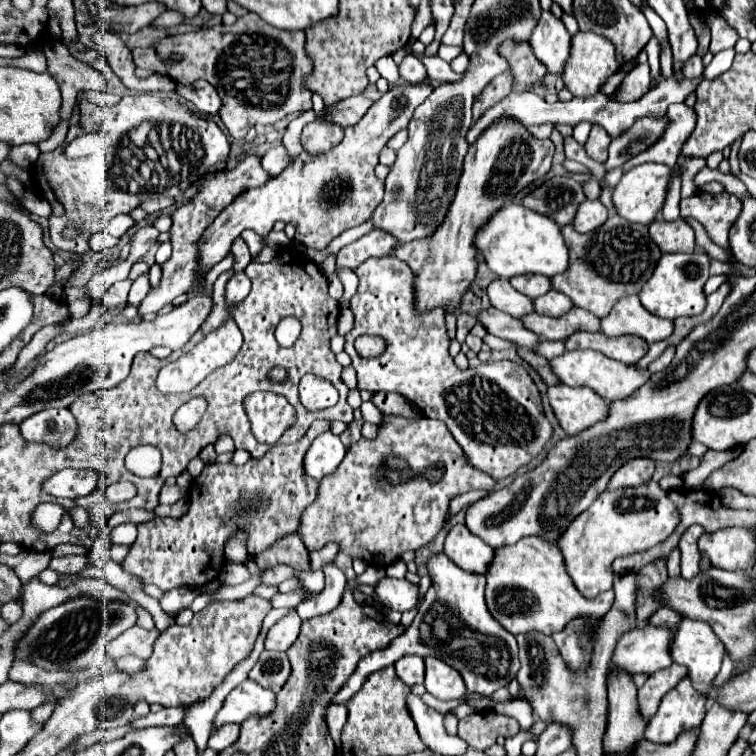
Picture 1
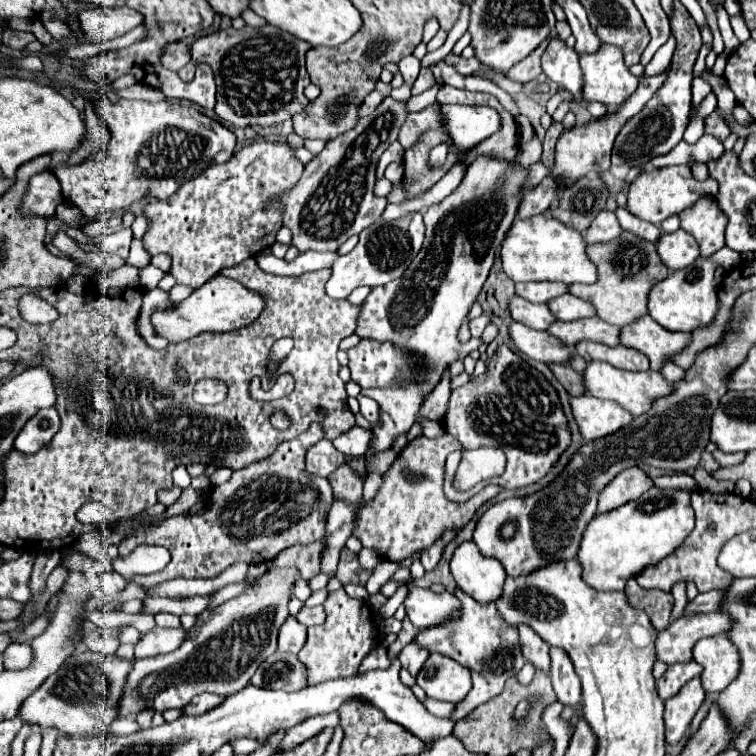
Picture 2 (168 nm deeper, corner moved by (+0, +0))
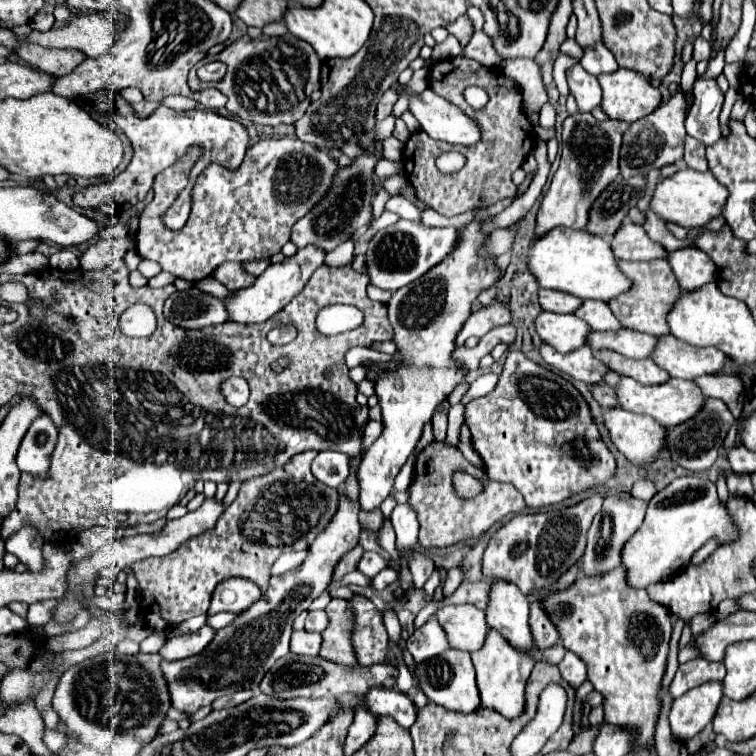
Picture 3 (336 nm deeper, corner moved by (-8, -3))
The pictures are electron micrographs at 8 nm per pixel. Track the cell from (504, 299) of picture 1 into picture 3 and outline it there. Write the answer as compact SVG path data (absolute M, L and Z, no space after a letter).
M542 312L536 318L536 330L546 344L564 354L586 346L590 334L590 326L578 316L552 312Z

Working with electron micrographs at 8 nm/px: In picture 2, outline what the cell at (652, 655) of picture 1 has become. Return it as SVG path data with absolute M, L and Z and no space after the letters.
M718 611L680 617L672 621L666 629L658 631L656 659L666 665L688 663L692 659L692 645L696 645L698 639L724 631L728 631L728 615Z

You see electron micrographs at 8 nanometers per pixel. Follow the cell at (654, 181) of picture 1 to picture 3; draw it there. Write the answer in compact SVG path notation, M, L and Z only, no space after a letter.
M684 168L676 172L672 178L666 178L656 186L652 198L652 210L660 214L666 222L674 222L690 230L690 228L702 228L708 224L708 220L720 218L726 200L728 200L728 190L724 188L724 184L720 184L714 178L710 170L698 172L692 168Z

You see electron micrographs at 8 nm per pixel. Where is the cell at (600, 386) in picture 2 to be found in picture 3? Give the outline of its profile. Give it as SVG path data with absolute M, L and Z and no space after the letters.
M624 376L620 386L616 388L616 394L624 410L652 416L666 428L674 428L678 424L684 424L684 420L690 420L692 416L696 416L696 412L700 412L700 406L704 406L704 398L706 398L700 386L696 386L696 382L678 380L678 378L670 378L666 384L658 384L658 386L644 386L634 378Z

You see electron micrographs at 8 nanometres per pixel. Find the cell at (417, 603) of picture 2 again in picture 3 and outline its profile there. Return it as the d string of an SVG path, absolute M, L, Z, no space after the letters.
M472 604L444 606L436 612L436 618L448 634L450 648L456 650L464 652L480 650L490 632L484 612Z

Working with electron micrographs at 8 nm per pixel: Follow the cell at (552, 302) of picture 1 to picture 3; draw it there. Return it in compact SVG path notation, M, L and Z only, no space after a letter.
M584 300L584 304L576 310L576 316L586 320L592 330L620 330L622 324L612 314L610 306L600 300Z

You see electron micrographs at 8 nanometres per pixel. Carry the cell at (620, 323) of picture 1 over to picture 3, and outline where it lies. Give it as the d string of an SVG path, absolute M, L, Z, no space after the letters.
M666 334L658 338L652 360L672 378L694 380L706 374L720 374L728 356L718 348L692 348L690 344Z

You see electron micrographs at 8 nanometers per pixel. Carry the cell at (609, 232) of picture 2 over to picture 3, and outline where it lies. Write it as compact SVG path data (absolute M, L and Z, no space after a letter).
M632 222L622 224L622 228L616 232L616 236L612 238L612 250L616 258L632 260L632 262L668 258L664 246L650 240L646 230L640 224L632 224Z

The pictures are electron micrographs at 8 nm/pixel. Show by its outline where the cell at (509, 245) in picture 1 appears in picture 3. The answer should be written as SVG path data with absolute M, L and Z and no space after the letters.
M554 228L550 230L546 236L538 238L532 242L530 252L528 252L528 266L532 270L532 274L536 276L538 284L542 288L552 288L552 290L560 290L560 292L568 292L572 296L578 296L582 300L602 300L608 302L624 292L628 292L628 288L632 288L632 282L620 272L616 256L612 254L610 242L606 242L600 236L594 236L586 230L570 230L570 228Z

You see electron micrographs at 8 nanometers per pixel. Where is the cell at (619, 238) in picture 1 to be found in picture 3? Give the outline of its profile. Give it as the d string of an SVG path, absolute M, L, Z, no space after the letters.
M618 260L618 264L620 264L620 270L632 280L634 286L626 294L620 294L608 302L614 316L622 322L624 328L640 330L640 332L646 332L652 336L668 334L668 322L666 322L668 310L676 304L678 296L682 294L668 260L652 260L652 262Z

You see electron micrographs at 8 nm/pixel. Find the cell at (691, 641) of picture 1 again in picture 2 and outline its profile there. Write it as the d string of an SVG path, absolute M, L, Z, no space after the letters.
M726 635L704 637L694 645L694 661L702 665L702 687L706 693L720 693L740 669L738 649Z

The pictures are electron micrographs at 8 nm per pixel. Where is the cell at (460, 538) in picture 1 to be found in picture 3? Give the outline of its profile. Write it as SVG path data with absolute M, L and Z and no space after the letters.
M504 580L492 582L492 594L486 608L488 624L492 624L494 630L498 630L512 646L516 646L516 650L540 658L542 652L534 648L536 644L528 626L528 614L530 600L514 584Z

